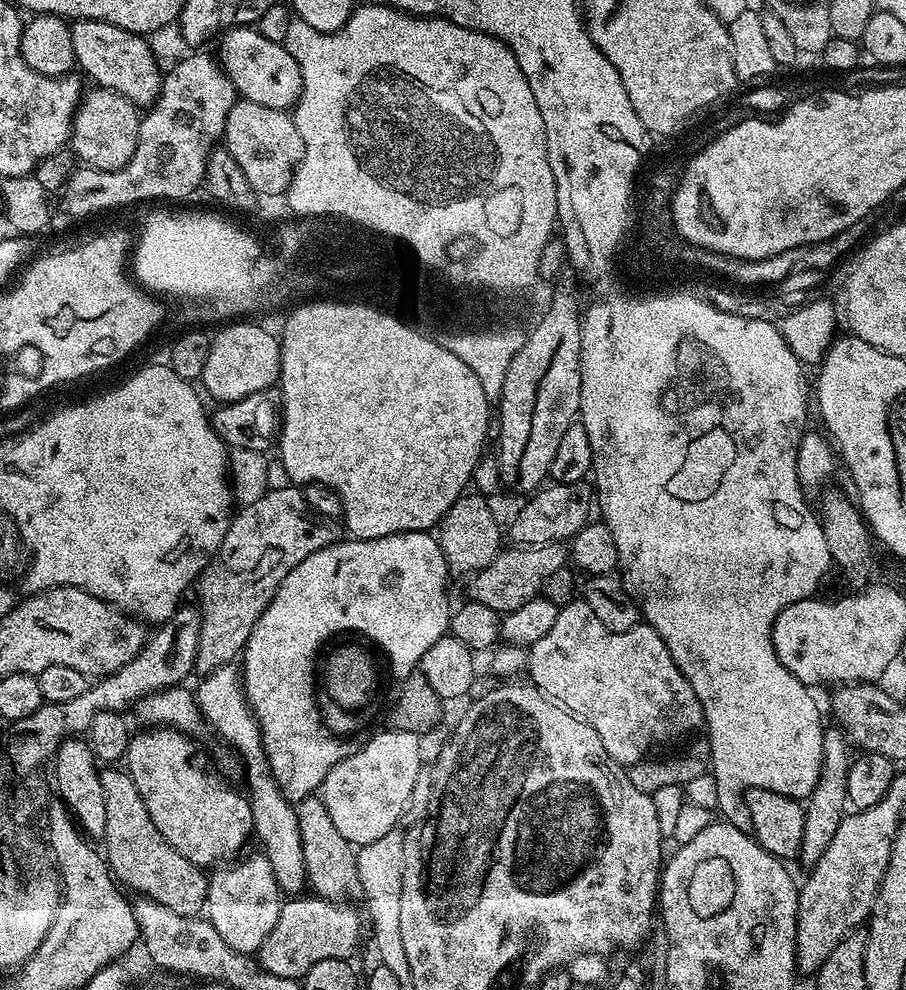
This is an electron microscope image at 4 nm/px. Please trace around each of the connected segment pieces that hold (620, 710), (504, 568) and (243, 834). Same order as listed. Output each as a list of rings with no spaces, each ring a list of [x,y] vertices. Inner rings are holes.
[[[577,598],[563,605],[552,620],[548,629],[540,632],[538,642],[528,648],[528,667],[526,676],[550,700],[565,707],[580,719],[585,720],[602,738],[606,754],[621,766],[639,764],[651,748],[659,744],[668,744],[695,728],[703,729],[704,711],[678,670],[666,642],[650,625],[639,623],[629,632],[611,632],[594,618],[594,610],[583,598]]]
[[[563,543],[505,547],[489,565],[471,577],[471,599],[482,602],[482,606],[490,606],[490,610],[501,614],[516,612],[519,608],[526,607],[535,596],[539,597],[544,591],[546,578],[550,578],[554,570],[565,567],[565,564],[566,548]]]
[[[162,727],[144,731],[148,732],[140,732],[137,736],[135,733],[129,739],[124,760],[128,776],[137,787],[138,794],[141,795],[146,810],[149,811],[150,820],[157,827],[158,832],[166,838],[174,850],[178,851],[178,854],[181,854],[182,858],[186,858],[192,865],[208,870],[221,862],[231,861],[237,855],[235,852],[245,846],[248,836],[250,840],[253,835],[251,803],[241,793],[240,797],[234,789],[227,788],[224,785],[227,783],[219,775],[213,774],[211,769],[209,771],[205,769],[205,762],[192,745],[191,735]]]

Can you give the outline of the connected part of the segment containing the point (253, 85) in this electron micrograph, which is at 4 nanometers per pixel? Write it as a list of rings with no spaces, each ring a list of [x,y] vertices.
[[[252,26],[229,28],[219,40],[219,62],[243,99],[271,108],[295,109],[302,90],[302,74],[298,62],[283,44],[262,38],[262,34]]]

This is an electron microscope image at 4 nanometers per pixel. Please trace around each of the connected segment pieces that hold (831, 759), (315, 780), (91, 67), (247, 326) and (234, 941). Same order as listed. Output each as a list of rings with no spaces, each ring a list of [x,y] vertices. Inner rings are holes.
[[[831,727],[824,728],[822,770],[814,790],[806,798],[802,846],[798,853],[798,861],[800,860],[804,870],[811,870],[818,862],[818,858],[822,858],[822,854],[826,854],[826,846],[830,846],[830,838],[834,838],[840,821],[849,807],[848,795],[846,794],[846,774],[850,770],[854,759],[854,748],[840,727]]]
[[[431,531],[399,532],[393,536],[374,538],[373,540],[343,539],[338,541],[337,544],[336,541],[329,542],[326,547],[318,549],[314,554],[310,554],[310,558],[302,558],[302,562],[298,562],[298,566],[294,566],[294,570],[290,570],[290,574],[286,574],[286,578],[281,582],[278,590],[272,596],[271,602],[264,607],[264,612],[258,618],[258,622],[254,626],[254,630],[250,634],[242,653],[242,661],[244,660],[244,668],[242,667],[242,687],[248,701],[248,707],[255,714],[256,721],[260,727],[260,737],[262,738],[262,746],[268,759],[268,765],[274,770],[274,775],[282,790],[282,794],[290,802],[299,802],[307,796],[317,795],[321,786],[324,785],[326,774],[330,774],[330,770],[334,766],[338,766],[338,762],[342,762],[351,752],[355,752],[358,747],[355,739],[337,739],[333,733],[324,727],[324,721],[320,718],[320,707],[316,704],[318,657],[321,655],[325,645],[329,643],[327,640],[331,638],[332,632],[365,632],[370,639],[380,640],[381,646],[388,648],[388,660],[392,663],[392,672],[396,675],[395,679],[401,681],[405,680],[410,673],[419,669],[422,654],[426,654],[426,650],[430,650],[430,646],[434,646],[434,642],[438,642],[438,638],[445,636],[450,628],[450,607],[448,608],[447,592],[450,573],[448,571],[447,558],[444,557],[440,549],[437,537]]]
[[[73,20],[70,27],[79,71],[85,77],[88,75],[93,85],[114,89],[137,109],[152,107],[152,103],[160,97],[162,67],[141,33],[122,30],[122,26],[101,20]]]
[[[229,322],[225,323],[217,336],[211,337],[210,354],[206,358],[206,366],[202,377],[203,391],[216,399],[216,402],[233,404],[235,400],[246,398],[250,394],[258,394],[262,390],[273,387],[280,379],[280,342],[271,336],[260,322]]]
[[[263,854],[239,860],[217,867],[208,876],[206,918],[214,930],[222,934],[222,942],[226,942],[230,950],[254,954],[262,942],[266,942],[270,930],[274,930],[274,922],[278,922],[282,911],[282,893],[270,862]]]

